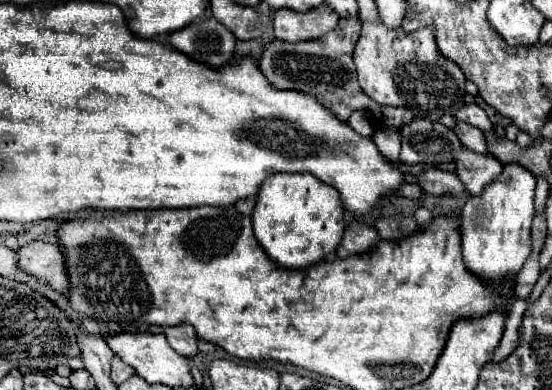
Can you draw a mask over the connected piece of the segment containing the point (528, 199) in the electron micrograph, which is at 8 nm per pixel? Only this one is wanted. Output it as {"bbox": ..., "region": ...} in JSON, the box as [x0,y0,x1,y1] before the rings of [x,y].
{"bbox":[462,163,536,285],"region":[[[508,163],[502,169],[502,175],[496,177],[490,185],[486,185],[486,191],[480,193],[480,197],[468,197],[464,209],[462,209],[462,251],[464,251],[464,263],[466,267],[482,277],[484,281],[492,285],[500,285],[508,277],[516,277],[516,273],[522,269],[526,257],[530,255],[532,237],[530,237],[530,225],[535,215],[536,177],[522,165]]]}

